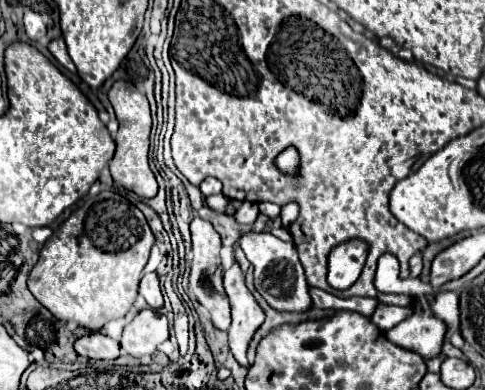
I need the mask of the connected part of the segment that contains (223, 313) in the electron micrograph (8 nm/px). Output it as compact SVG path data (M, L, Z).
M194 217L194 221L190 223L190 233L192 233L192 273L190 273L190 289L192 293L196 295L196 299L210 311L210 319L212 319L212 325L216 329L222 329L226 331L228 325L230 325L230 305L228 305L228 297L222 289L222 283L212 283L212 277L216 273L216 269L220 267L220 247L222 247L222 239L218 237L216 229L200 219L200 217Z

